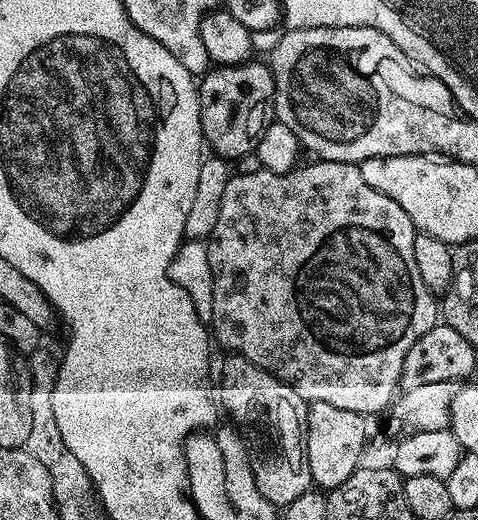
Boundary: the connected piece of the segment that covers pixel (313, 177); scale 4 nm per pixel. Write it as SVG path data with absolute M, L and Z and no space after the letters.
M319 159L313 162L313 165L293 167L288 173L275 173L263 167L254 171L254 175L236 173L226 183L222 207L218 210L218 223L214 223L212 236L206 241L214 287L210 329L215 340L217 337L228 351L237 357L245 357L250 363L275 375L295 391L301 402L331 403L334 407L346 407L346 411L365 415L380 413L384 408L385 412L397 396L406 351L410 351L410 347L414 347L414 343L422 339L426 331L438 324L437 298L422 283L418 263L414 263L414 239L418 230L410 215L406 215L406 211L402 211L394 199L374 191L374 187L362 179L359 164Z

